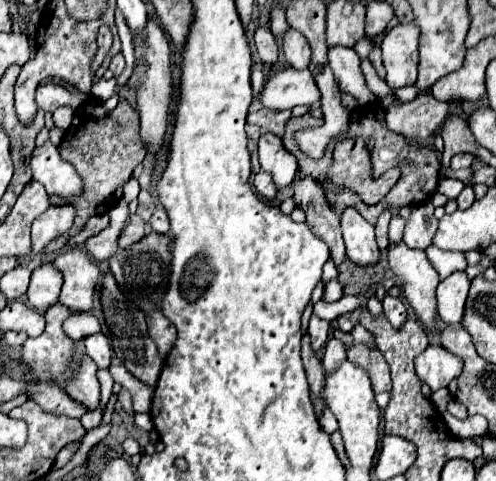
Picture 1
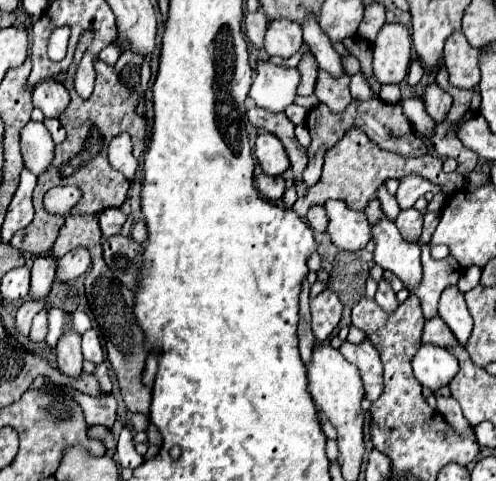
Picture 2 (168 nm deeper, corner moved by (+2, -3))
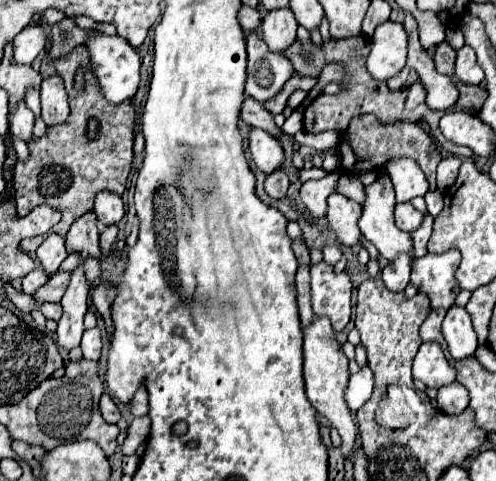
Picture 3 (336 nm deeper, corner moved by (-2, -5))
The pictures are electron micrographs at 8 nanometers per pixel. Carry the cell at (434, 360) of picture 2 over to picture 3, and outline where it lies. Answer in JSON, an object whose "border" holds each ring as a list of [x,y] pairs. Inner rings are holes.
{"border":[[[422,343],[414,359],[412,375],[414,379],[422,381],[426,387],[440,389],[444,385],[450,385],[456,379],[456,369],[448,363],[438,343]]]}

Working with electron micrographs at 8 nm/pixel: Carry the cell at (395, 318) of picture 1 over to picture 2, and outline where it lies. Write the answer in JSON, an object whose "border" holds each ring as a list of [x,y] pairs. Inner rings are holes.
{"border":[[[382,279],[382,281],[378,283],[378,291],[376,291],[376,303],[378,303],[382,309],[386,309],[386,311],[392,311],[392,309],[396,309],[396,307],[398,307],[396,293],[394,293],[394,289],[392,289],[390,281]]]}

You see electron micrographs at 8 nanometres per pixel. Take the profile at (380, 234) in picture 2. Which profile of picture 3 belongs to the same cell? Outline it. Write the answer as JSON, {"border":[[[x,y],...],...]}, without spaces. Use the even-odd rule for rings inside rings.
{"border":[[[386,175],[378,177],[374,185],[366,187],[366,201],[362,207],[362,217],[360,217],[360,229],[362,235],[378,249],[380,257],[384,257],[388,263],[392,263],[398,255],[406,253],[410,259],[414,257],[414,247],[412,247],[412,237],[406,231],[400,231],[394,221],[394,207],[396,207],[396,197],[394,197],[394,187]]]}

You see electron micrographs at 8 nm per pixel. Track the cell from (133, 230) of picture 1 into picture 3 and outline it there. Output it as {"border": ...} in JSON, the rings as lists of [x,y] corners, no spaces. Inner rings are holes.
{"border":[[[102,191],[100,195],[96,195],[96,203],[94,203],[94,213],[98,215],[98,221],[104,225],[104,227],[110,227],[110,225],[118,225],[124,217],[124,203],[120,197],[108,193],[108,191]]]}

